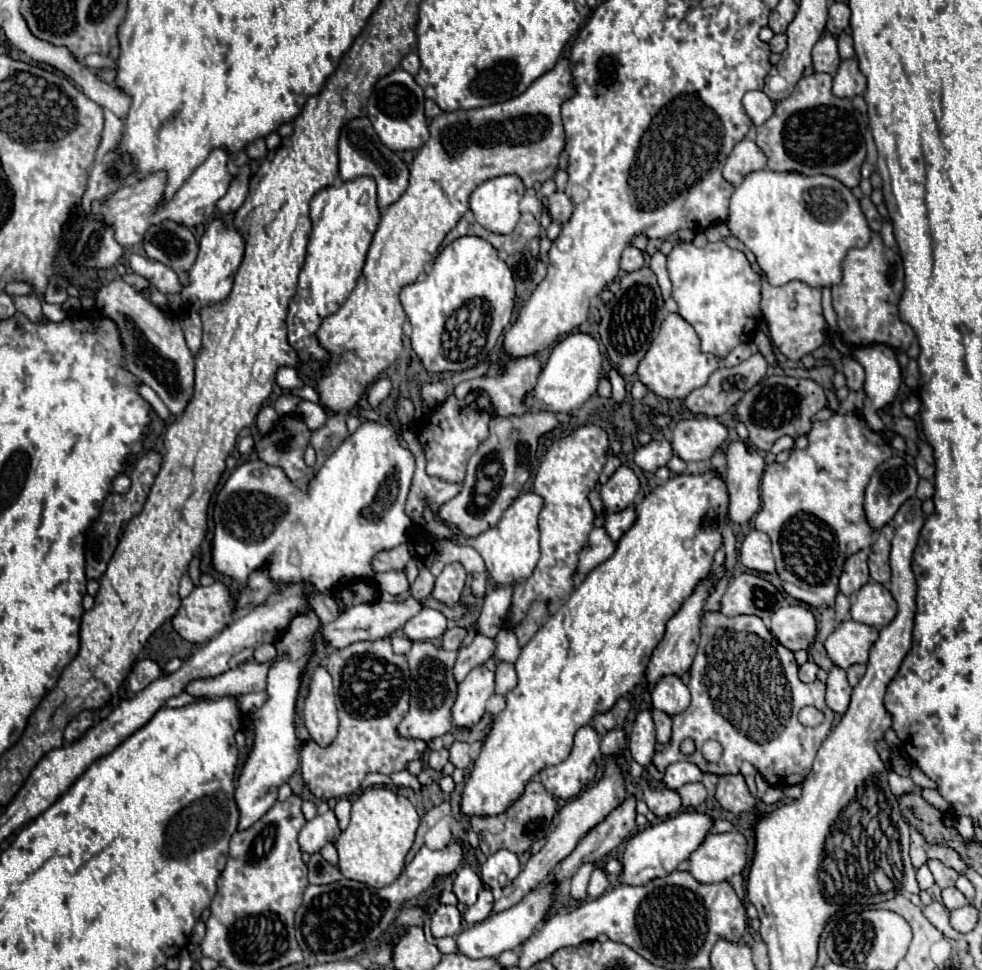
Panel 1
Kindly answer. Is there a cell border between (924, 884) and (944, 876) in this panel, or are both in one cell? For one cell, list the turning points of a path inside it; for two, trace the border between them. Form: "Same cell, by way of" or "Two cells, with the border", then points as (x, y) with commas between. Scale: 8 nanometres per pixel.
Two cells, with the border (926, 864), (927, 867), (929, 867), (929, 869), (931, 870), (931, 873), (933, 873), (936, 887)

